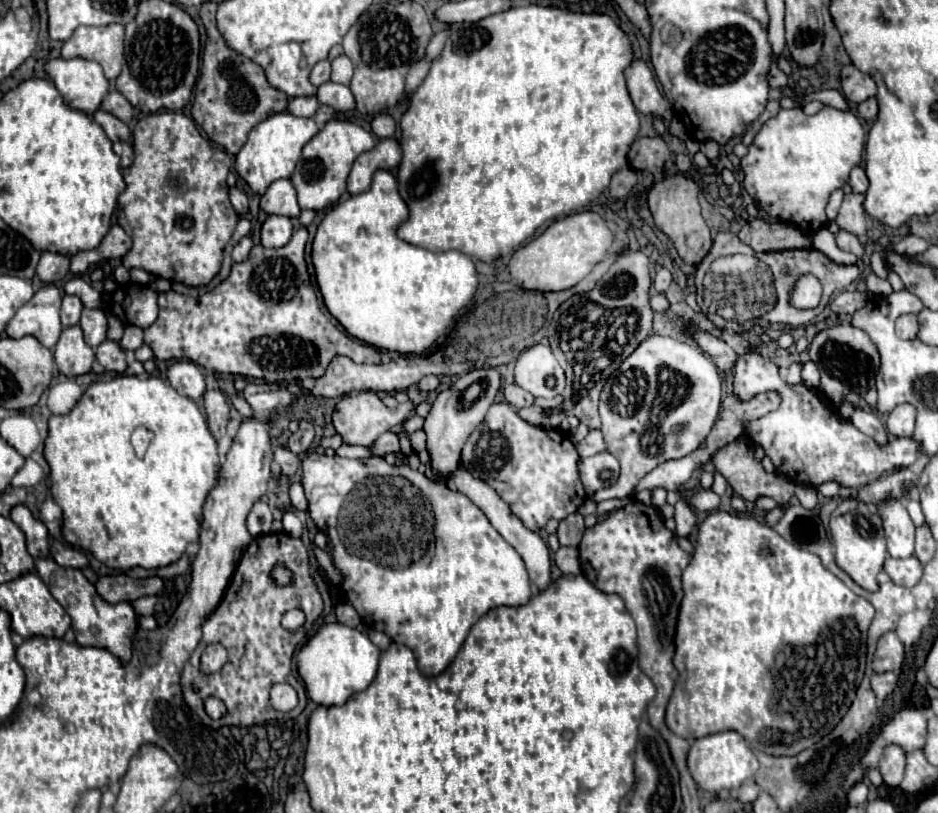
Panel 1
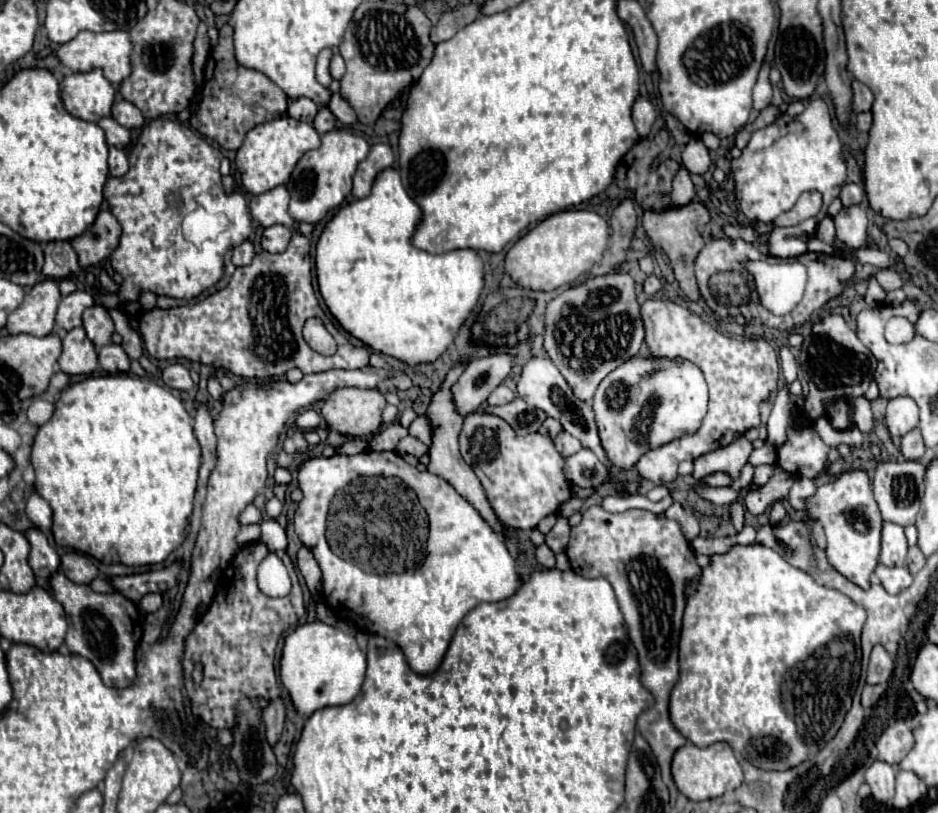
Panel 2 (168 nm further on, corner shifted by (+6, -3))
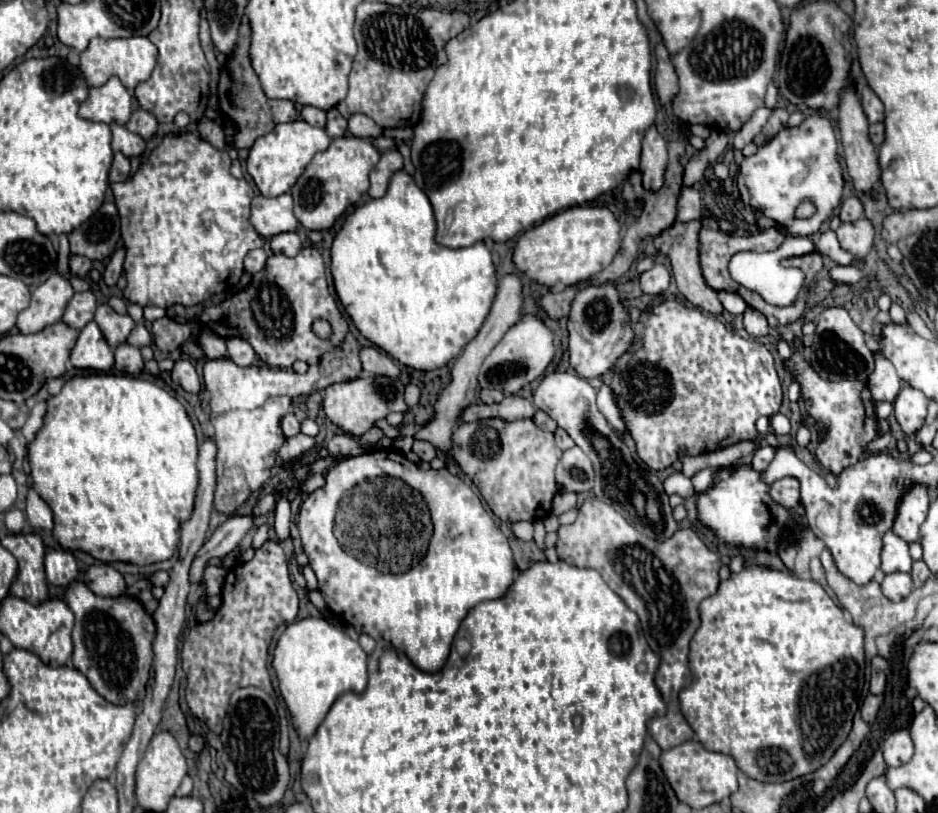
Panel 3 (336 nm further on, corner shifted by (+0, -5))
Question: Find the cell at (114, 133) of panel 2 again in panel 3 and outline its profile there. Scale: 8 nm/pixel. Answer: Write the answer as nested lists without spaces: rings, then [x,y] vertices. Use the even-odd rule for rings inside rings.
[[[111,124],[109,128],[113,134],[113,142],[111,142],[113,150],[123,152],[127,158],[139,156],[145,150],[145,140],[139,134],[133,134],[125,126],[119,126],[119,124]]]

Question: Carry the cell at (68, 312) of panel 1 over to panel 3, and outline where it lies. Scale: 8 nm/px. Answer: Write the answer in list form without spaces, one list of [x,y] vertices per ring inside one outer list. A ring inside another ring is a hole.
[[[77,292],[73,294],[73,298],[69,300],[65,314],[63,314],[63,322],[75,330],[81,330],[87,322],[93,320],[97,308],[97,300],[93,296],[93,292]]]

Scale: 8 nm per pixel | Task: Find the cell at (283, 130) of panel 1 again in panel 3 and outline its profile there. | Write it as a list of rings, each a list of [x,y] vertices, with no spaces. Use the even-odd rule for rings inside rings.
[[[305,120],[277,124],[273,128],[273,132],[269,132],[269,134],[255,140],[253,148],[249,150],[249,158],[247,158],[247,172],[251,174],[253,182],[257,184],[259,192],[263,196],[285,194],[293,188],[293,184],[303,174],[303,170],[311,162],[311,158],[317,152],[327,150],[329,142],[331,140],[329,140],[329,136],[325,134],[323,128],[309,126]]]

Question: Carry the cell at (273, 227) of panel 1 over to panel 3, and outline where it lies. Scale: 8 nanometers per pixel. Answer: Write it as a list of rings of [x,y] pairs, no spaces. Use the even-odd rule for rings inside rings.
[[[281,232],[271,238],[271,250],[275,254],[295,256],[301,250],[301,240],[299,240],[297,232]]]

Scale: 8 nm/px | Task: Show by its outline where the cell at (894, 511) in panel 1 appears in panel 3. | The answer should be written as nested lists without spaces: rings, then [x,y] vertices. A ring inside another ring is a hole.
[[[889,530],[883,536],[883,552],[881,552],[881,570],[885,574],[889,572],[909,572],[911,570],[911,556],[909,556],[909,544],[899,538],[893,530]]]

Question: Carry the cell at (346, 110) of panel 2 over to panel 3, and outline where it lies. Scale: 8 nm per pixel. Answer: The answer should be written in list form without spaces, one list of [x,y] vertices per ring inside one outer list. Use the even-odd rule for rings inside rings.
[[[353,114],[349,118],[349,132],[359,138],[377,138],[383,134],[383,128],[379,128],[371,118],[365,114]]]

